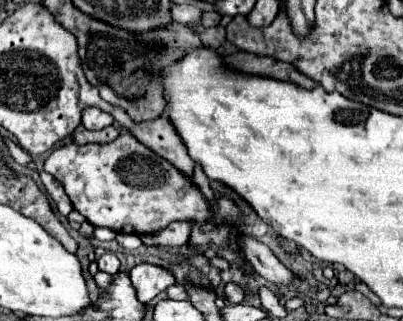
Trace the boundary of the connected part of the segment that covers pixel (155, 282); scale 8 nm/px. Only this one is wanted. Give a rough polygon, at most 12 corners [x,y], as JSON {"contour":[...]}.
{"contour":[[152,263],[132,267],[142,303],[176,283],[172,271]]}

